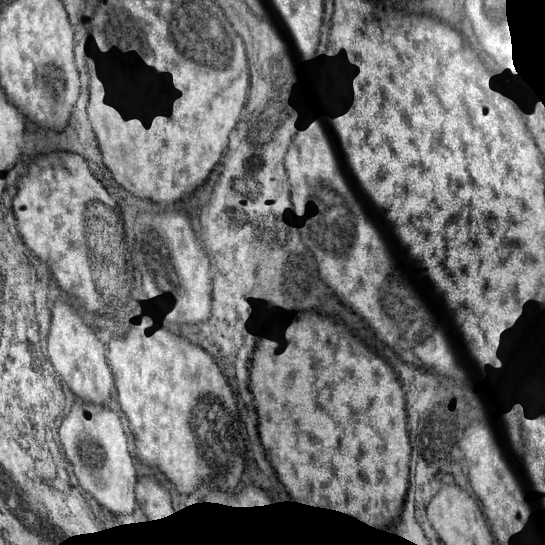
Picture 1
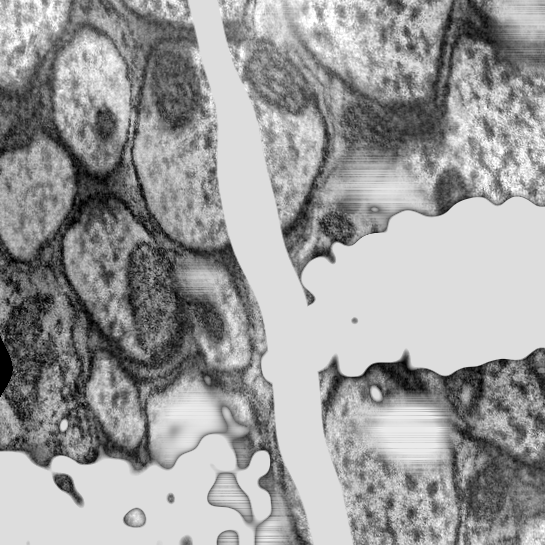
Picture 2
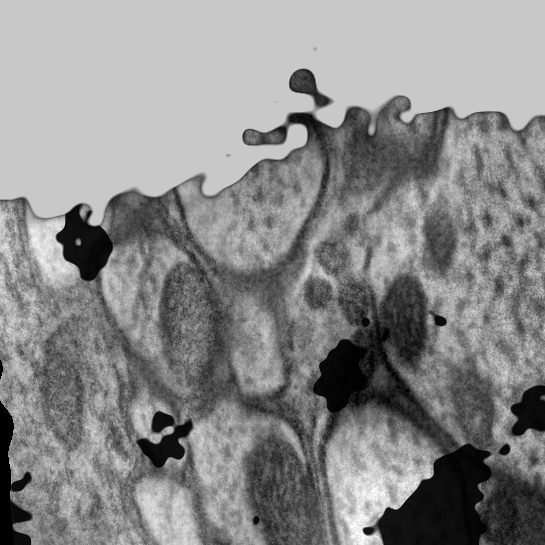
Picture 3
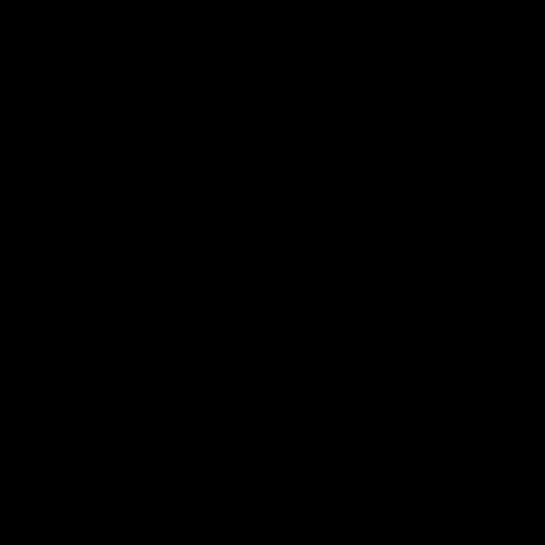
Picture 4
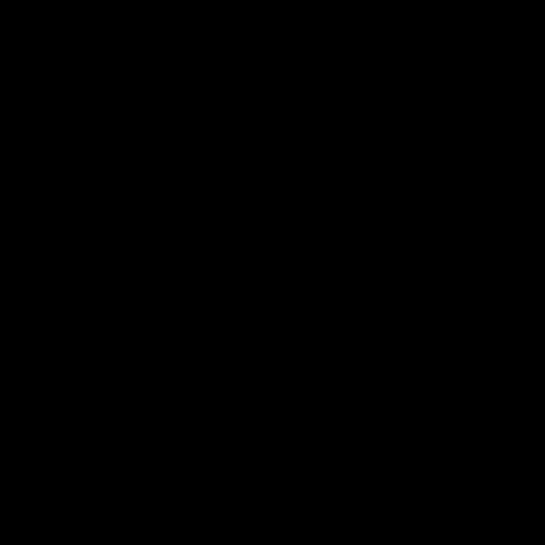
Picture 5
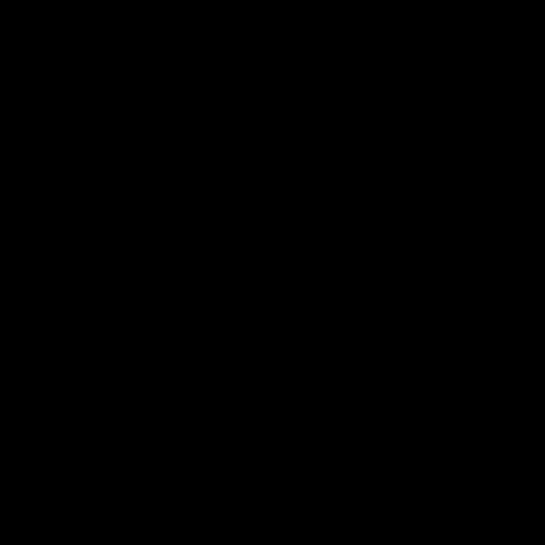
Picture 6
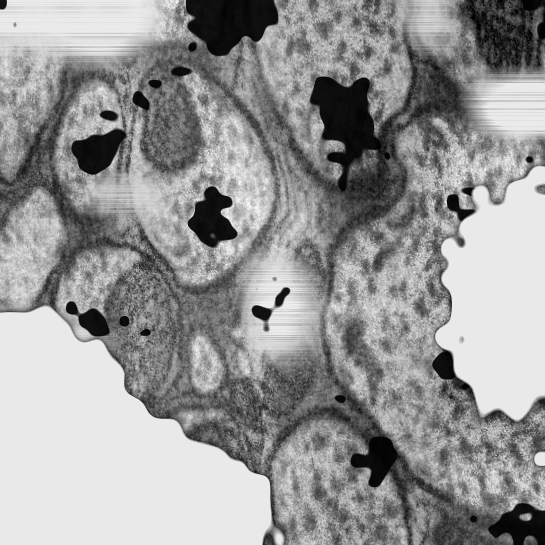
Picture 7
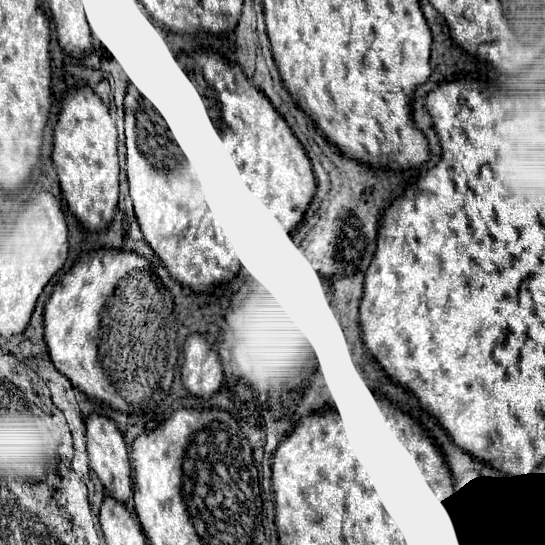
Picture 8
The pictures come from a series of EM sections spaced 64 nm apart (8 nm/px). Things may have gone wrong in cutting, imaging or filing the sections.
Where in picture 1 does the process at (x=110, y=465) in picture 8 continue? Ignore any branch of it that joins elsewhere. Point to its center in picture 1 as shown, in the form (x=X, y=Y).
(x=74, y=350)

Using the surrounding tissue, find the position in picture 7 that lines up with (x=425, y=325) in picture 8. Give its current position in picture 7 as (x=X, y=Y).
(x=383, y=358)

